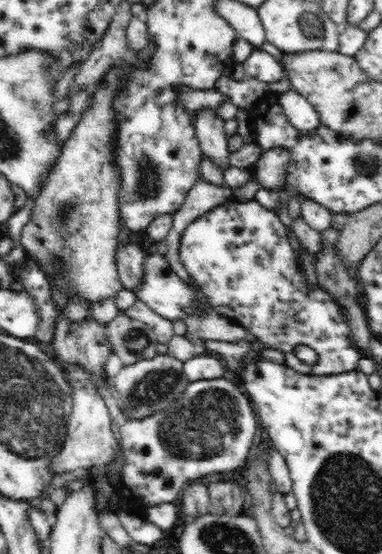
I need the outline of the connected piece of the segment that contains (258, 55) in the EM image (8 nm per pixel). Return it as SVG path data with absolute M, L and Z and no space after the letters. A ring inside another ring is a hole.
M254 49L241 65L249 75L266 83L280 81L285 76L285 69L278 59L264 50Z

